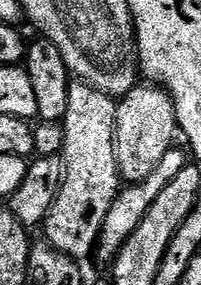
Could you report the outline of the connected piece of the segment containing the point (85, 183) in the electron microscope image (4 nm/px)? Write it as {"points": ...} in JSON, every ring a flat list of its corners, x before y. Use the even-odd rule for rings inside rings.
{"points":[[74,81,70,85,70,101,62,120,64,181,47,217,46,228,55,250,62,255,71,255,77,261,84,261,88,254,93,254,106,213,110,213,110,205,122,187,116,164,116,105,113,96,89,83]]}

